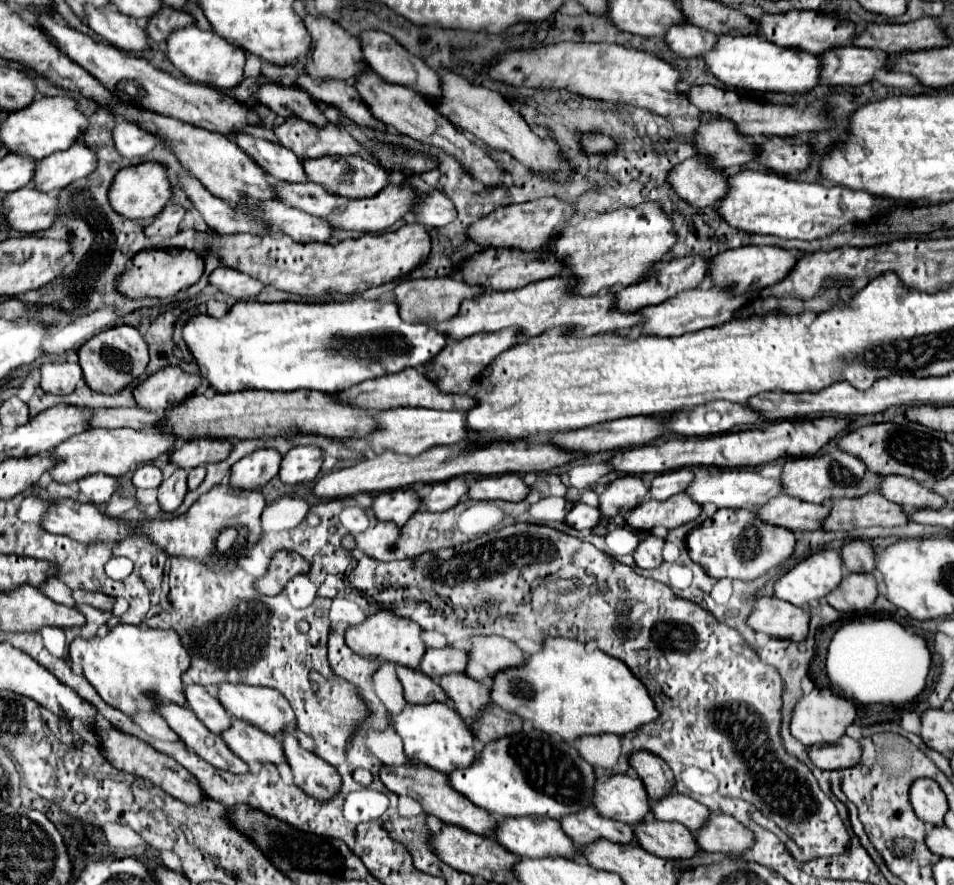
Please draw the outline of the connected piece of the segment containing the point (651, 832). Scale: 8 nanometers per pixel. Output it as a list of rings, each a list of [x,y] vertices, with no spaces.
[[[644,819],[634,825],[636,841],[642,849],[664,859],[686,859],[698,851],[694,835],[680,823]]]

